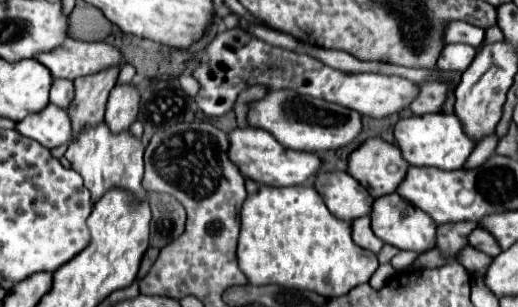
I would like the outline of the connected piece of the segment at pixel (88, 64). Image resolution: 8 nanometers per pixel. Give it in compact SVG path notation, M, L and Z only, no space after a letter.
M67 36L55 52L39 52L35 58L49 68L53 78L67 78L75 80L85 74L99 72L101 68L107 68L121 60L121 54L117 48L105 44L105 42L79 42Z

